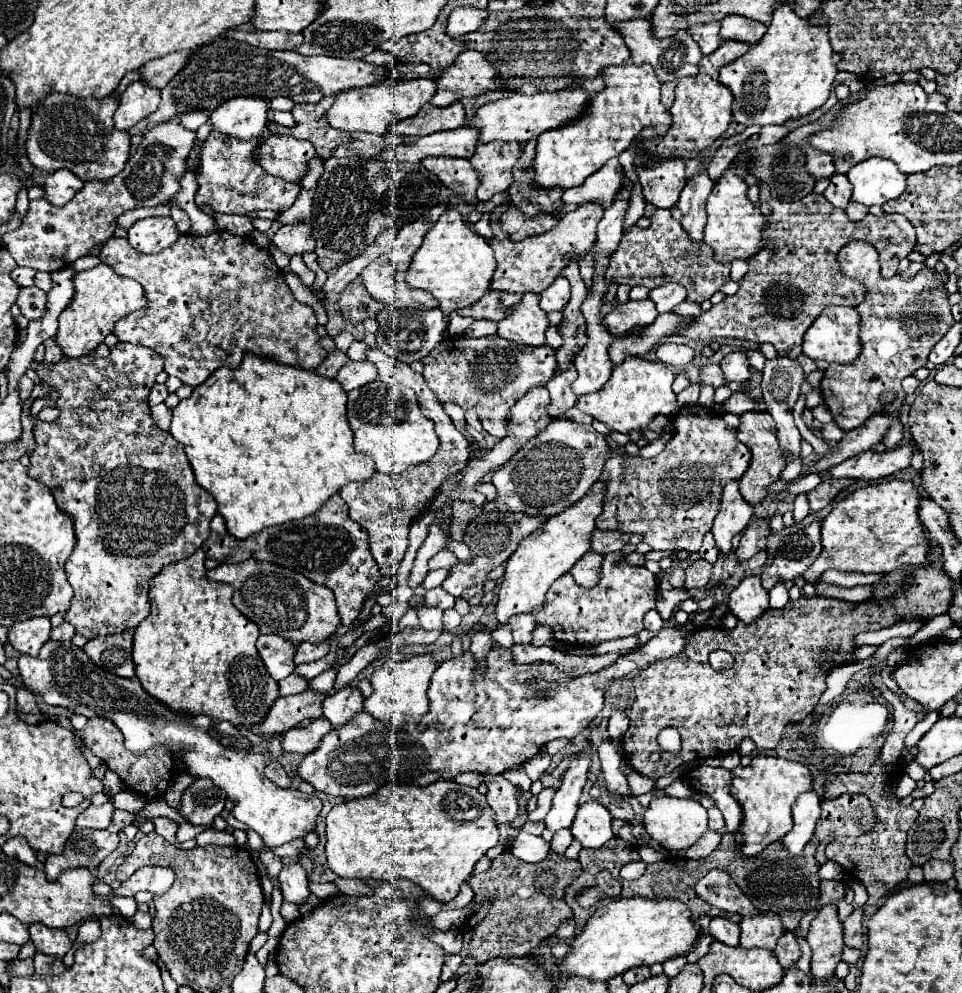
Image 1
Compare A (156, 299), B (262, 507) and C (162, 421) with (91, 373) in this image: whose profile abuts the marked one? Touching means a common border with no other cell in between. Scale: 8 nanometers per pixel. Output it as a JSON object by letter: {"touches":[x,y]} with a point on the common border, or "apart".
{"A":{"touches":[147,347]},"B":{"touches":[193,470]},"C":{"touches":[154,423]}}

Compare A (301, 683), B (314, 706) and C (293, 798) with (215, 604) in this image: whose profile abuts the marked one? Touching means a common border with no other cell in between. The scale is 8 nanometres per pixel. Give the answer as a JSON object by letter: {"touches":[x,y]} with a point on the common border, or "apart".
{"A":{"touches":[278,689]},"B":{"touches":[266,715]},"C":{"touches":[181,712]}}

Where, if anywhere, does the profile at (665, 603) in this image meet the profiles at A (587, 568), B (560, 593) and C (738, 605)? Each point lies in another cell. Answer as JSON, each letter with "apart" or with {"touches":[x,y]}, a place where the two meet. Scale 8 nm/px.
{"A":"apart","B":{"touches":[656,599]},"C":"apart"}

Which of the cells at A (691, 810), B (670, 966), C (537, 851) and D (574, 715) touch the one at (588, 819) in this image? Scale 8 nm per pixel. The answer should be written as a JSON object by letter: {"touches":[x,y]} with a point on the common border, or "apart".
{"A":"apart","B":"apart","C":"apart","D":"apart"}

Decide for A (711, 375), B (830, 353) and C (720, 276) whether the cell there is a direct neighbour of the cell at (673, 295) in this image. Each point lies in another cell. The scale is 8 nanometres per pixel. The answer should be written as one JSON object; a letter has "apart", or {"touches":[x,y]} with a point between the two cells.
{"A":"apart","B":"apart","C":{"touches":[673,282]}}

